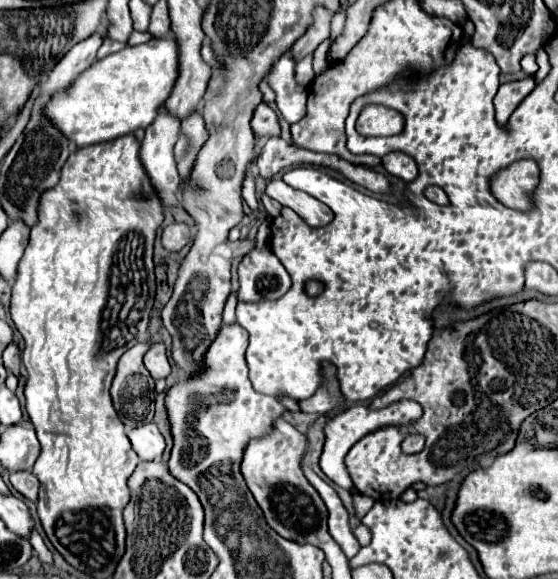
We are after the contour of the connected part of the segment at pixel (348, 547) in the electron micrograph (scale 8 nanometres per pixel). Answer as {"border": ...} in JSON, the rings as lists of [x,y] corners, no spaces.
{"border":[[[302,462],[302,472],[306,472],[306,478],[310,480],[310,484],[318,490],[318,494],[322,496],[326,508],[328,508],[328,528],[330,528],[330,534],[332,538],[342,546],[344,554],[348,558],[352,558],[358,550],[360,550],[360,544],[358,540],[354,538],[352,534],[352,528],[348,524],[348,512],[346,508],[342,506],[338,494],[334,492],[332,486],[328,486],[324,480],[320,480],[310,466],[306,466],[306,462]]]}

